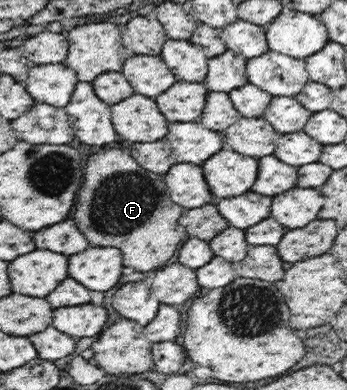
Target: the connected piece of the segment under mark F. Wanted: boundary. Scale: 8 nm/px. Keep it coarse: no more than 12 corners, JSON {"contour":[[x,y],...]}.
{"contour":[[88,156],[72,220],[124,264],[164,266],[184,211],[163,175]]}

